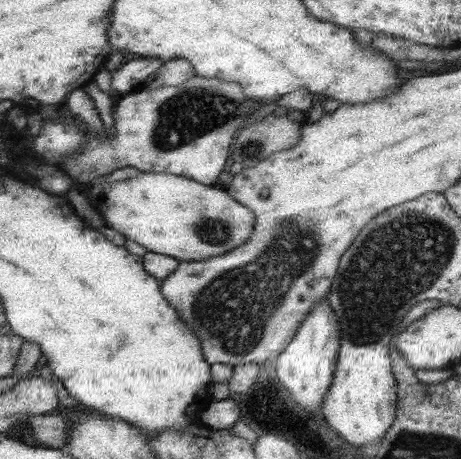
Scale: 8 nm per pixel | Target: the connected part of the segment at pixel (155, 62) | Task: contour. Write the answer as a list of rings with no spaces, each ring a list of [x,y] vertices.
[[[155,57],[136,58],[123,63],[111,75],[110,88],[119,93],[132,92],[161,66],[162,61]]]

